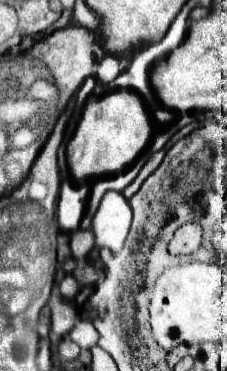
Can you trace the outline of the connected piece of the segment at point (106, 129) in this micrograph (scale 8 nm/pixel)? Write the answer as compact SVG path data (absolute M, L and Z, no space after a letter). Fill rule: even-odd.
M118 90L112 92L110 98L112 96L116 96L116 100L110 100L110 104L108 96L104 96L84 108L76 134L66 146L66 162L76 180L108 176L126 170L152 136L148 128L148 112L142 102L136 102L136 94L124 94Z

